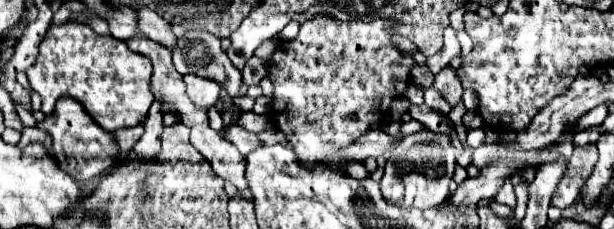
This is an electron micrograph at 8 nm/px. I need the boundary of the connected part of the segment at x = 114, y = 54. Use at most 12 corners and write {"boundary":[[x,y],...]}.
{"boundary":[[51,25],[31,89],[73,97],[113,133],[145,121],[151,61],[125,41]]}

